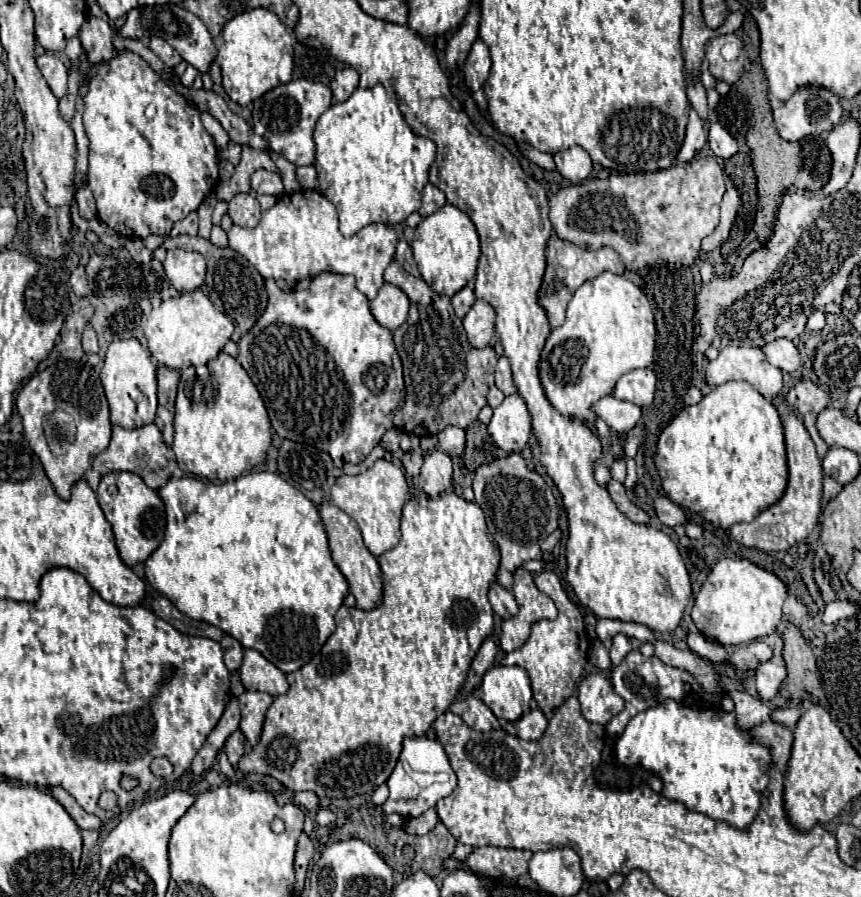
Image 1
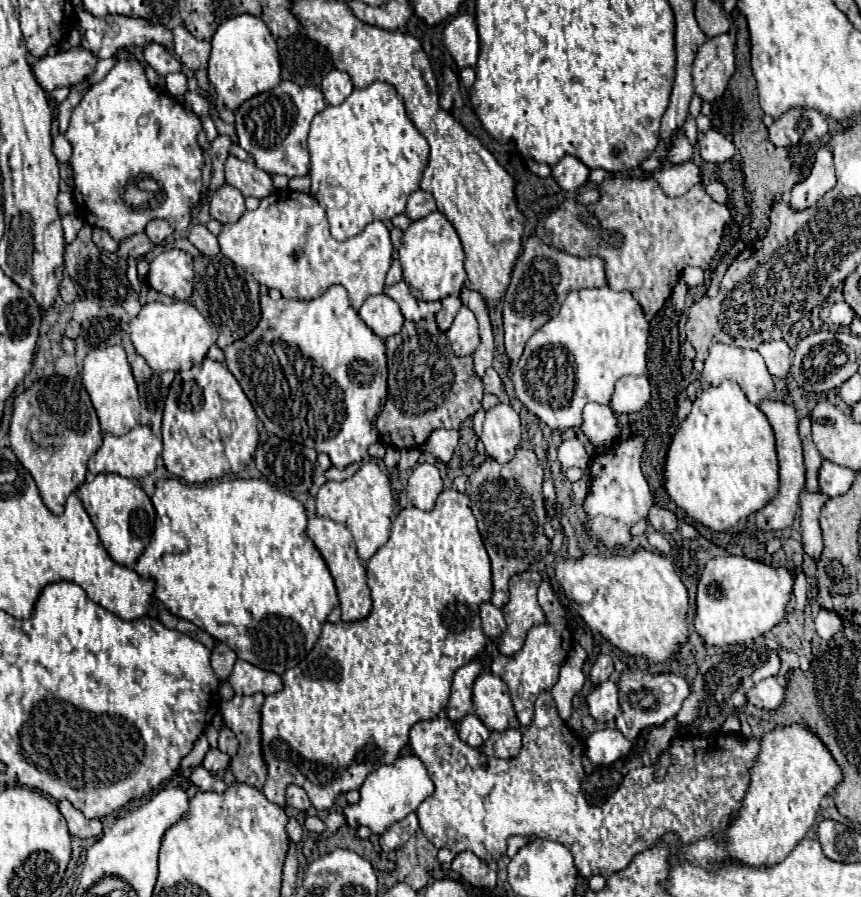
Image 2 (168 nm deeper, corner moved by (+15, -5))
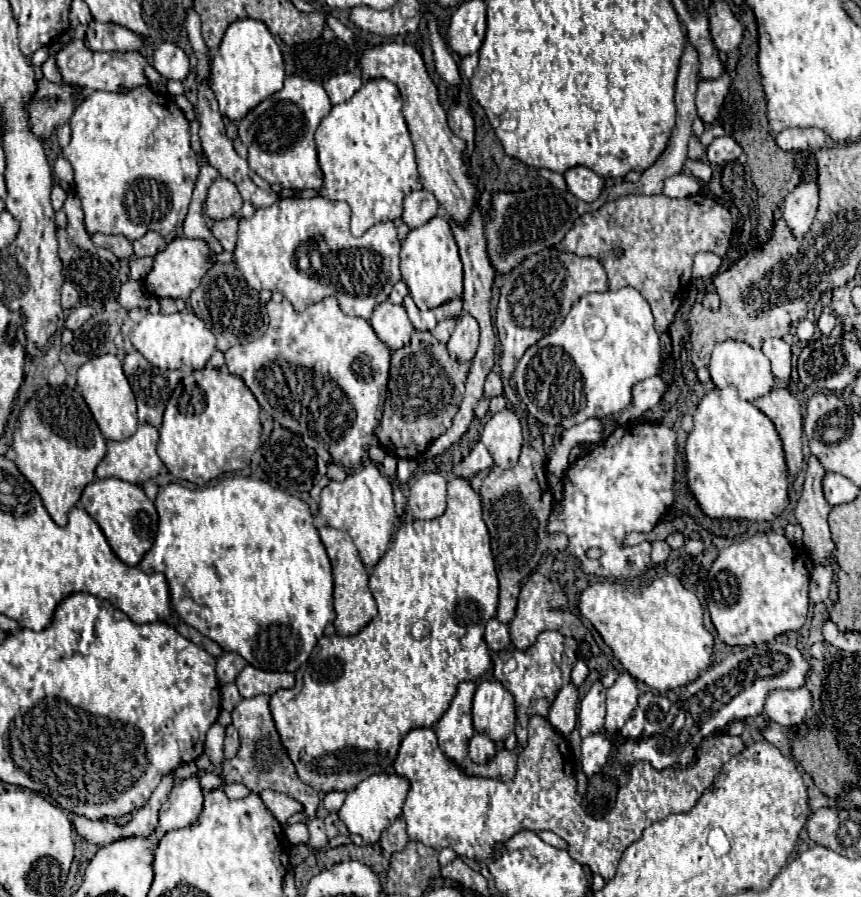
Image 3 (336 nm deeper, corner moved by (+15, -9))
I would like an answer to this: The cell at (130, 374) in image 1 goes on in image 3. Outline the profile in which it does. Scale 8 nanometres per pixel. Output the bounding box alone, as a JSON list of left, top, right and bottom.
[78,355,138,441]

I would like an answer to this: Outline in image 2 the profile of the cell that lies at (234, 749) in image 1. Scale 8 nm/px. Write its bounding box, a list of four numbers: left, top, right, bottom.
[218,727,238,757]

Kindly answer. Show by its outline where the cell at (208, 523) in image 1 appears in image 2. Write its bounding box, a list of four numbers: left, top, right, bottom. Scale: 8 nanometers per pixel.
[134,479,338,675]

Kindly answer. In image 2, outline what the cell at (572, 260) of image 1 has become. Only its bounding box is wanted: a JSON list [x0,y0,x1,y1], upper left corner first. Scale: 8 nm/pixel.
[502,235,606,361]

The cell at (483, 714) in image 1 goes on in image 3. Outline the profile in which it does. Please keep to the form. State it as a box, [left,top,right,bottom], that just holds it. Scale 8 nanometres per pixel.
[468,733,496,763]

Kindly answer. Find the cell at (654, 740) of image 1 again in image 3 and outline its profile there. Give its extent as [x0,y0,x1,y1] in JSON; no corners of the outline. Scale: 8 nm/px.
[580,733,612,777]

